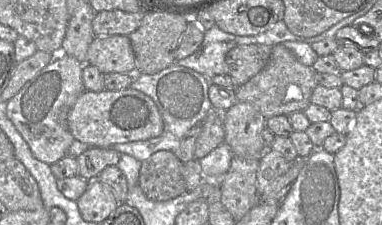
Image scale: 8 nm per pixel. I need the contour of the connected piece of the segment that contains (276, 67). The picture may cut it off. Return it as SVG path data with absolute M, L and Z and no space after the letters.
M283 44L272 46L270 58L264 68L241 86L235 87L239 102L252 104L266 119L304 111L310 104L311 95L317 86L315 70L302 64L295 54Z

